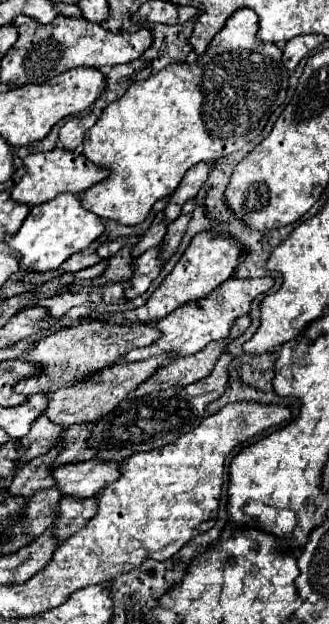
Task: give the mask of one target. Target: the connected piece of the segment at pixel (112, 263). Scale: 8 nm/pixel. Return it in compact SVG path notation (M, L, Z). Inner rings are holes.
M123 246L117 254L109 256L107 258L107 268L101 276L93 278L91 282L97 284L97 286L103 286L103 284L111 284L111 282L121 282L121 280L129 280L133 270L131 270L131 248L129 246Z

